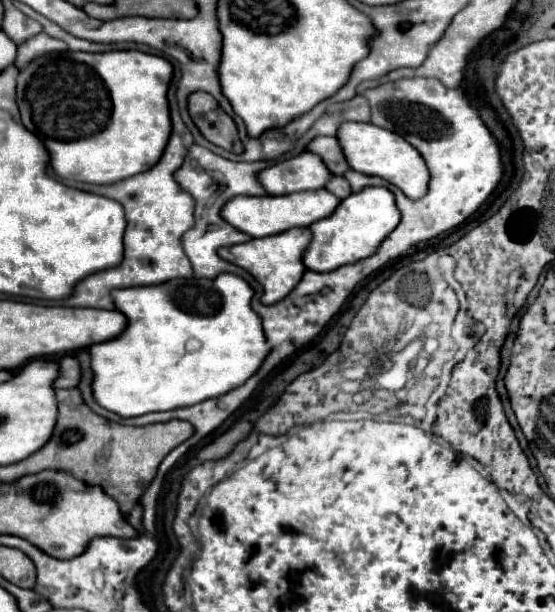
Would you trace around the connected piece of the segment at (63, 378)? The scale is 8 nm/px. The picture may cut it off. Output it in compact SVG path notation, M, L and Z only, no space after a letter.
M60 357L58 361L58 377L54 379L54 387L76 387L78 379L80 379L80 367L78 361L74 357Z

